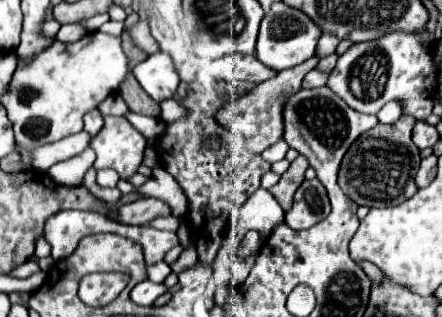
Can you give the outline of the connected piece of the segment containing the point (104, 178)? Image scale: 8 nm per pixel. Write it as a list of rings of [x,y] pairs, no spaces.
[[[100,170],[98,178],[96,178],[98,186],[102,186],[102,188],[116,188],[118,180],[120,180],[120,176],[114,170]]]

